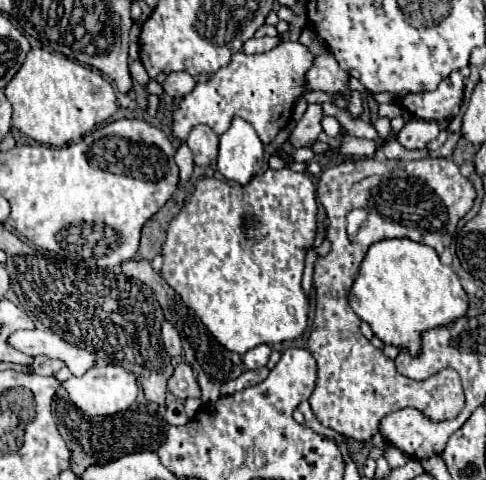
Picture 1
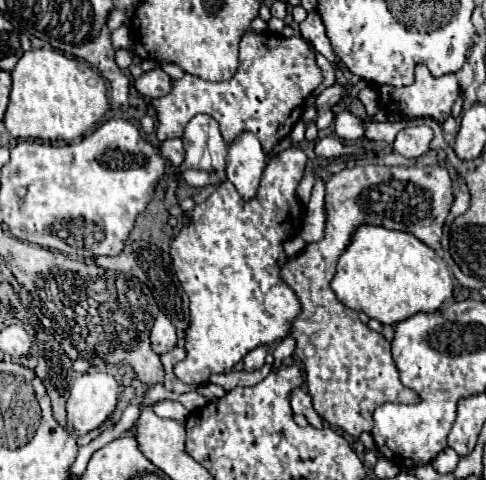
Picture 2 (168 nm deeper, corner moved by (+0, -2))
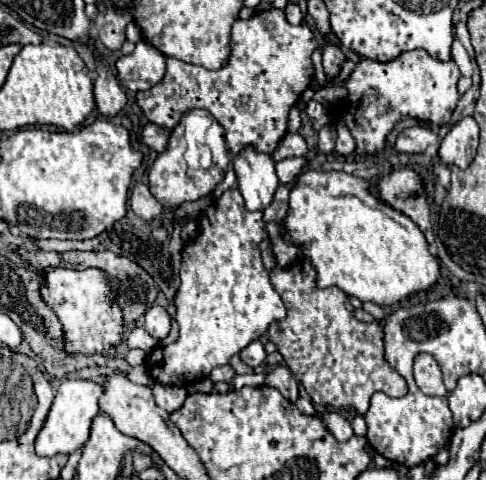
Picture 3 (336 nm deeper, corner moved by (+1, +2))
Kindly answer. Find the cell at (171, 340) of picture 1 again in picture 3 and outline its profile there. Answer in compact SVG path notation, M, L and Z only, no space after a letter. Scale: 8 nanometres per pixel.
M151 305L147 311L145 311L145 331L155 337L155 339L165 339L167 333L169 333L169 327L171 327L171 317L169 313L161 307L161 305Z

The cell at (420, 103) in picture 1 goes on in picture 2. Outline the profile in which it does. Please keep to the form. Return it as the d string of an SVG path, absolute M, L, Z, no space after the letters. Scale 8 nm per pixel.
M426 65L416 67L416 81L408 87L378 87L384 99L388 95L390 103L406 113L408 117L432 117L438 123L450 117L450 109L460 93L460 85L454 73L432 77Z

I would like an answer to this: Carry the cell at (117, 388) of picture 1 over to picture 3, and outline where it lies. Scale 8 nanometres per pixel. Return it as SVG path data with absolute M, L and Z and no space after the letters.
M67 379L59 385L53 405L47 413L47 419L35 439L35 453L39 457L53 457L53 455L71 455L81 449L89 439L89 427L93 417L99 413L99 397L103 395L103 387L95 381L83 379Z

